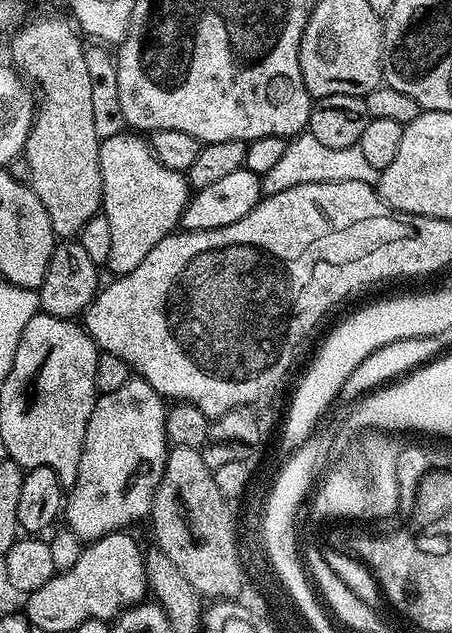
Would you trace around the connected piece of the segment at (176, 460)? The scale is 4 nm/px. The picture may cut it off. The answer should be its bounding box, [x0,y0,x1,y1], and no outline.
[149,447,241,600]

